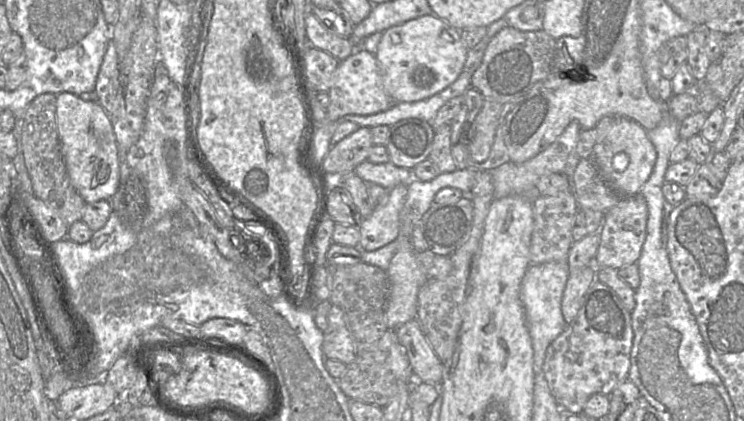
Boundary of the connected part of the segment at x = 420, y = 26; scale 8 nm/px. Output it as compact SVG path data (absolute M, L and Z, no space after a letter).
M432 14L382 32L374 55L384 89L395 102L424 100L441 92L459 77L468 52L461 41L461 31Z

